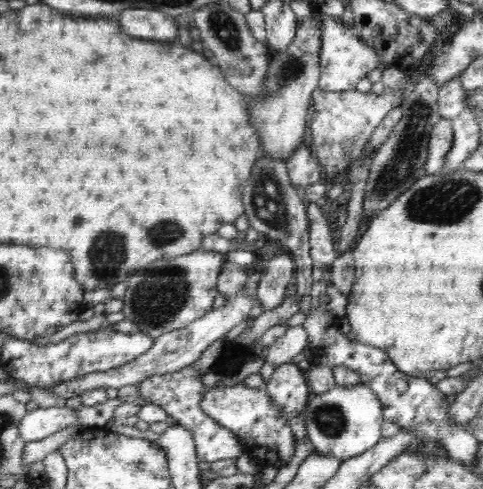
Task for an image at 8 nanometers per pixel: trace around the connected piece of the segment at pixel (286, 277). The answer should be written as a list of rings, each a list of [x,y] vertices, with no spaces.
[[[280,254],[265,260],[263,266],[265,267],[257,286],[257,298],[265,312],[270,312],[287,299],[284,292],[286,286],[294,280],[294,263],[291,256]]]

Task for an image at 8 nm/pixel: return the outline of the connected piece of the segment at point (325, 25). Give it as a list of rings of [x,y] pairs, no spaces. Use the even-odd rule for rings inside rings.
[[[319,12],[318,15],[322,21],[322,46],[320,46],[319,56],[321,77],[317,88],[330,92],[340,92],[352,88],[356,90],[356,84],[382,63],[378,53],[360,40],[348,19],[337,19]]]

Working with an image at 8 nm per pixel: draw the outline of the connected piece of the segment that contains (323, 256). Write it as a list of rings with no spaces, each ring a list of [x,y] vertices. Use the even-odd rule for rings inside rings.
[[[307,202],[309,226],[309,253],[316,262],[323,264],[326,274],[329,273],[331,262],[337,257],[334,250],[334,239],[328,221],[322,209],[315,202]]]

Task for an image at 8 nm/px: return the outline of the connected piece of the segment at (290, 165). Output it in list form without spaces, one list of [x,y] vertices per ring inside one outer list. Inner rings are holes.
[[[303,143],[297,148],[297,151],[293,152],[293,155],[289,156],[285,163],[290,181],[292,181],[296,190],[300,186],[306,188],[308,185],[316,184],[316,182],[322,180],[324,171],[318,163],[318,159],[312,156],[310,148],[308,149],[308,146]]]

